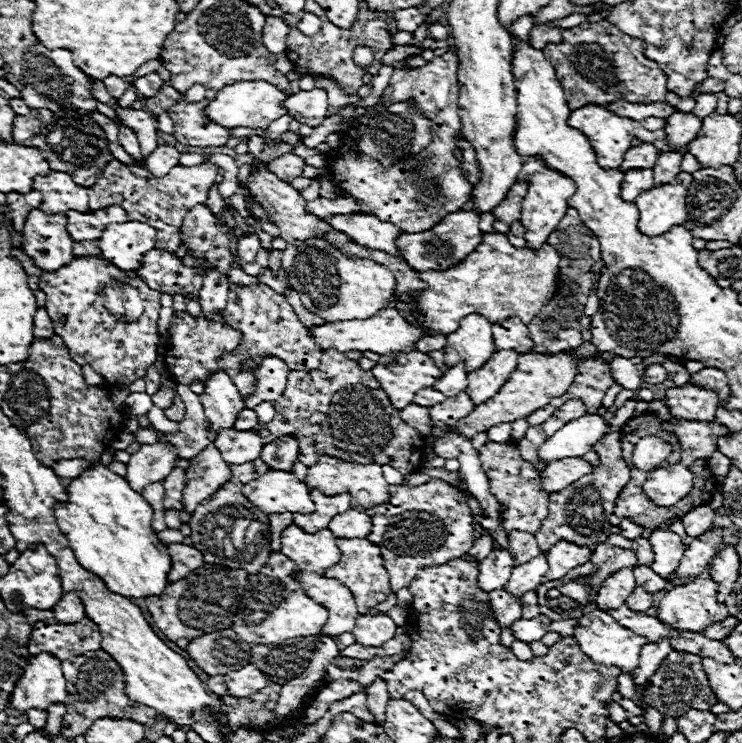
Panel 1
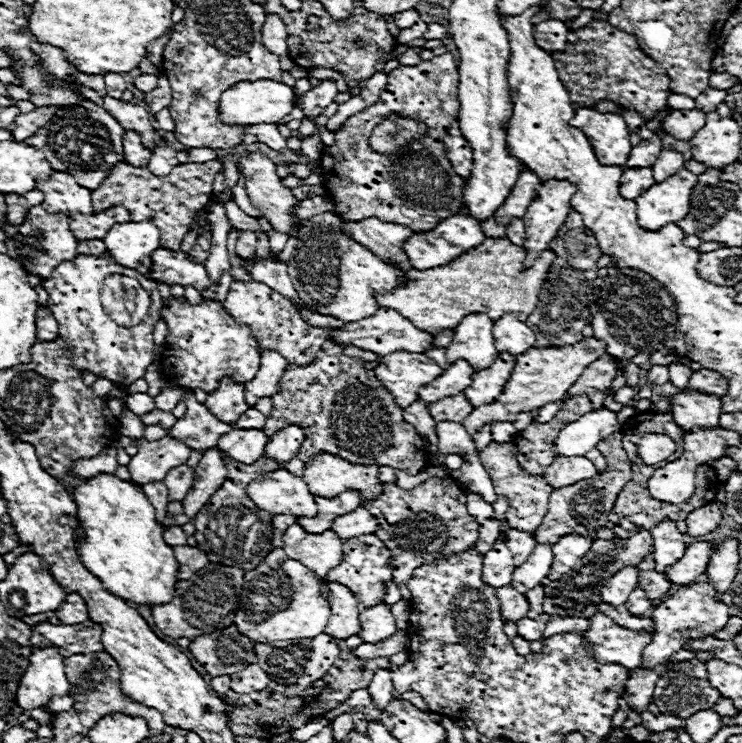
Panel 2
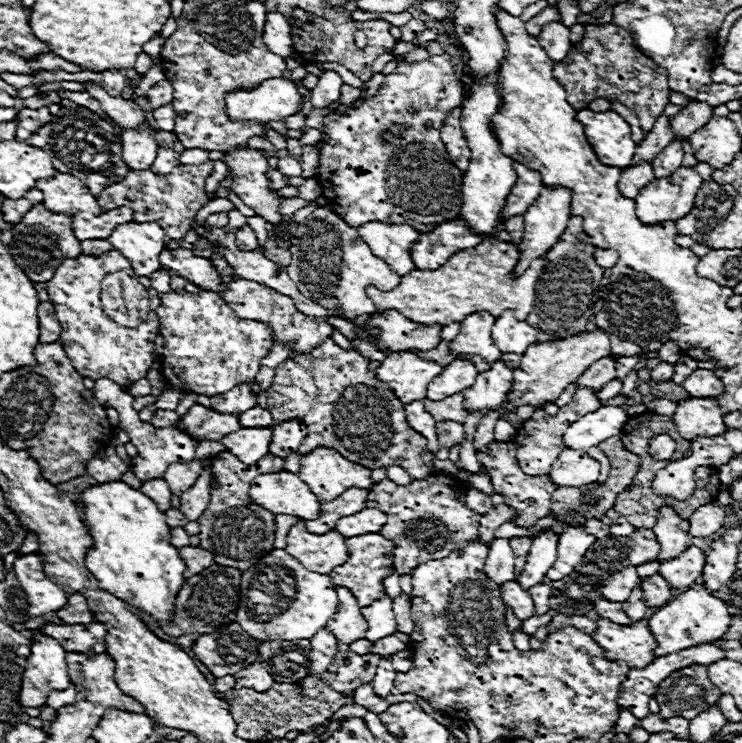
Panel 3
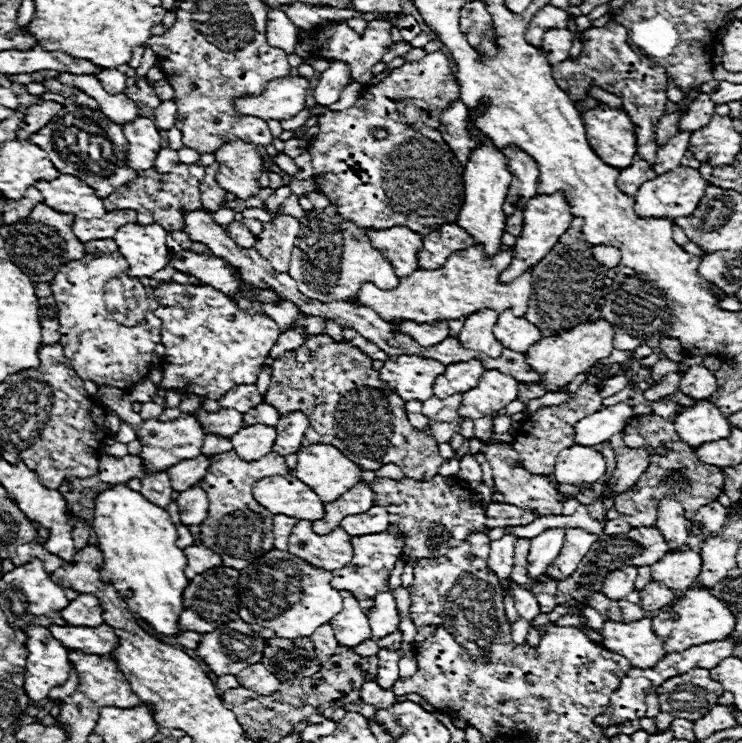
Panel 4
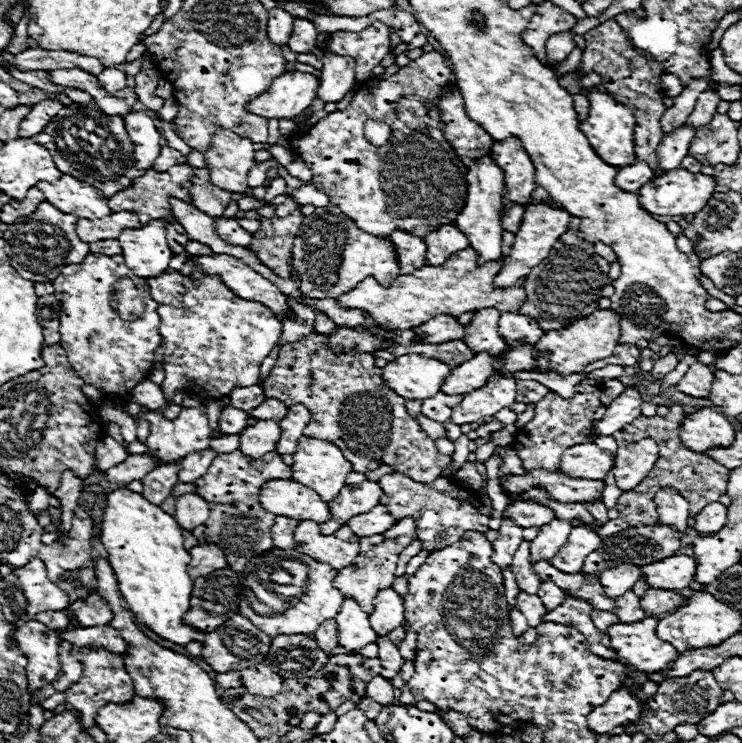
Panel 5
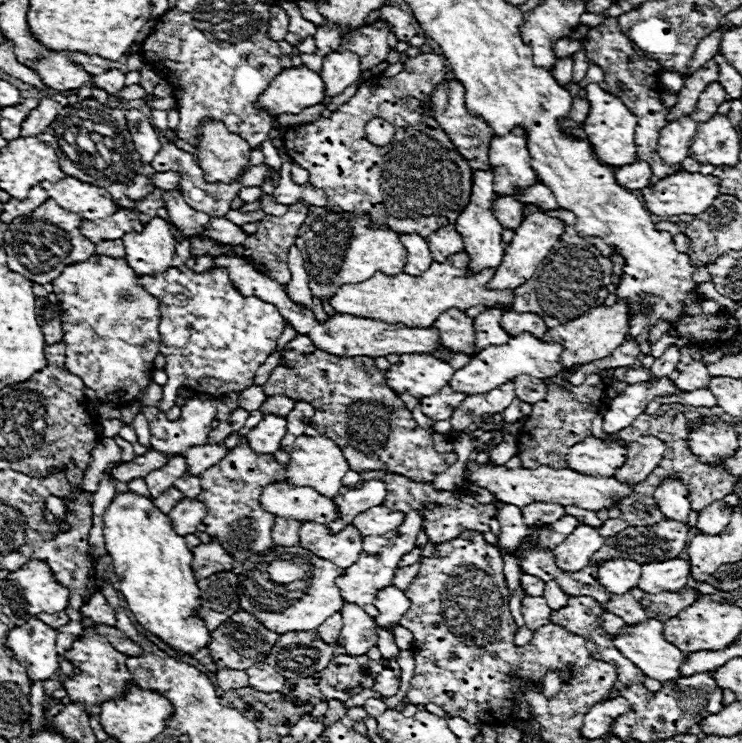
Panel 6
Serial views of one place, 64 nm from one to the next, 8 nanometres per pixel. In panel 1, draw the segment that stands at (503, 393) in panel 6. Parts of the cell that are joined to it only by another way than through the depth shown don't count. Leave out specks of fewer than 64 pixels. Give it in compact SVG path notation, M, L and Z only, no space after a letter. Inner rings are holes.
M494 352L492 360L484 364L484 368L468 372L468 388L466 394L472 398L472 402L484 404L490 400L510 378L518 364L518 352Z

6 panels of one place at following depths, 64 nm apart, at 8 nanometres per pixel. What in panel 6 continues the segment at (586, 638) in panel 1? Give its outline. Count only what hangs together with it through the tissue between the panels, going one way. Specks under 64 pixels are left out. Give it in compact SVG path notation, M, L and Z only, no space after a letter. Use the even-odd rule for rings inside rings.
M648 618L648 620L640 622L640 624L622 628L622 632L614 636L614 644L620 650L620 654L626 656L628 660L632 660L632 664L636 664L646 676L650 676L650 678L654 678L658 682L680 678L678 668L680 668L680 664L684 660L684 654L664 638L660 620Z

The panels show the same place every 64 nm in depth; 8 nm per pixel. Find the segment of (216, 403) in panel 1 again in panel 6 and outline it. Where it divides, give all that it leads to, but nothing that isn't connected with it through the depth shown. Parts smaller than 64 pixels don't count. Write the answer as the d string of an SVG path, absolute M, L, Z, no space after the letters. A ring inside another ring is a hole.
M252 386L252 388L246 388L244 392L240 392L238 408L252 412L252 410L258 410L264 400L266 400L266 394L264 394L262 386Z

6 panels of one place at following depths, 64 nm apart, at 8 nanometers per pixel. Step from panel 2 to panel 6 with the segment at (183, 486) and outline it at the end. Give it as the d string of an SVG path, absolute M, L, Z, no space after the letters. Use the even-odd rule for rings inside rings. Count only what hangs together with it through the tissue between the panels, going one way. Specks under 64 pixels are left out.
M206 444L204 448L190 448L184 454L186 456L186 472L192 476L200 476L210 466L220 462L226 454L228 454L228 450L220 444Z

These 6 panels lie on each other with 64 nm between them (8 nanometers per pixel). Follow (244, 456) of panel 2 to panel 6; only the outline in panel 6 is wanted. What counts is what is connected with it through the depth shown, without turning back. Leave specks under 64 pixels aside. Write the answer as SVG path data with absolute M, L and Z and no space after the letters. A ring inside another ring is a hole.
M266 414L248 434L248 446L256 454L270 454L280 448L280 442L286 434L286 418Z

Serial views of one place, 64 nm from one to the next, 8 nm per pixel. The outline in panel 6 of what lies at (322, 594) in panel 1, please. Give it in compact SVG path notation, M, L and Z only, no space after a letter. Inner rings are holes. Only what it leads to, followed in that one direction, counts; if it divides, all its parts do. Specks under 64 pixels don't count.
M344 602L342 608L342 630L338 636L338 644L346 648L350 656L362 656L372 646L376 646L376 624L374 618L368 616L360 606Z

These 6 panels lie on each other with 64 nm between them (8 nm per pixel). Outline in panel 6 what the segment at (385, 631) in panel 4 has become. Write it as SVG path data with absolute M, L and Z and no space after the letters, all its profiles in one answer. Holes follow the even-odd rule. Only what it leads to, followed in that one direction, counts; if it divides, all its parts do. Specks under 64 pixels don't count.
M386 586L376 594L374 606L378 608L376 626L386 626L386 628L396 628L404 616L404 612L410 608L410 600L406 594L394 586Z

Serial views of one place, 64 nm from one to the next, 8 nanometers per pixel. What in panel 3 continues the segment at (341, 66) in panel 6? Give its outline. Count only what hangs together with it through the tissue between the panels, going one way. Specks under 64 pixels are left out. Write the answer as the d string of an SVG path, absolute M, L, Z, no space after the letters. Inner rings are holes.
M328 70L326 74L322 74L318 78L316 88L312 88L312 92L310 92L312 108L326 108L330 102L338 100L340 98L340 86L342 86L342 78L336 72Z

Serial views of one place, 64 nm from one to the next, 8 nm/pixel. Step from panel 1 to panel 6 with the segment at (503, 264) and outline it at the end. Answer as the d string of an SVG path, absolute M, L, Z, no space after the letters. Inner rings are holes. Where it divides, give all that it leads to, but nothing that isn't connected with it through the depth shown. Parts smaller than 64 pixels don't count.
M460 252L456 256L450 256L446 262L432 262L428 270L424 270L418 276L410 274L398 274L398 276L384 276L376 272L372 278L342 286L336 296L330 298L330 304L336 312L352 314L352 316L364 316L370 320L380 320L386 324L404 324L408 328L428 328L442 312L456 308L456 310L468 310L472 306L494 306L498 304L500 310L510 310L514 304L514 290L512 292L492 292L484 288L488 280L496 274L494 268L486 268L484 272L468 274L468 262L470 256L466 252ZM452 274L466 274L466 276L452 276Z

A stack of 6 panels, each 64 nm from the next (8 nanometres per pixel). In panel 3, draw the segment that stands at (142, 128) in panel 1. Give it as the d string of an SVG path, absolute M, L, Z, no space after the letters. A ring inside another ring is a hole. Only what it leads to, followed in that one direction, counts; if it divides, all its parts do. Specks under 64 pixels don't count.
M86 84L88 94L92 98L96 98L102 104L102 110L122 128L138 128L140 124L146 122L146 116L142 112L142 108L138 104L134 104L132 100L124 100L124 98L114 98L108 96L104 92L104 88L94 86L94 84Z

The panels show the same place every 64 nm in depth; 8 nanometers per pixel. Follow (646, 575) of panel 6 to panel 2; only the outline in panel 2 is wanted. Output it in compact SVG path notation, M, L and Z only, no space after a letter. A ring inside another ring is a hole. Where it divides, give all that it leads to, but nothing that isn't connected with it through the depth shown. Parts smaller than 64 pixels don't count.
M704 540L704 542L694 542L686 548L684 556L666 570L666 576L672 584L690 584L694 582L700 574L706 572L706 566L710 562L714 546Z

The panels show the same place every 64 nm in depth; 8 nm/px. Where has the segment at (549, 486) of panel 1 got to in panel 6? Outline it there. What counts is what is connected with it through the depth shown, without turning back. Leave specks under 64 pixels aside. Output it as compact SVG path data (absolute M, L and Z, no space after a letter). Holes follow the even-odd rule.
M592 436L574 444L566 456L568 468L584 476L614 476L616 468L620 468L626 460L626 450L618 444L616 436L610 438L614 438L612 444L604 444Z

